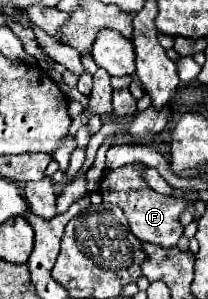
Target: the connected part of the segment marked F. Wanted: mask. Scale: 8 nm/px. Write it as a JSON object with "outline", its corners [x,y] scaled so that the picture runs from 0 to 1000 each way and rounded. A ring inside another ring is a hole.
{"outline":[[[611,548],[563,569],[524,569],[486,595],[486,656],[495,676],[572,689],[630,756],[630,776],[678,803],[678,809],[726,809],[784,829],[851,823],[861,796],[880,789],[880,756],[861,749],[861,716],[899,696],[899,669],[832,662],[832,656],[784,656],[726,635],[697,602],[678,595],[688,548]]]}

